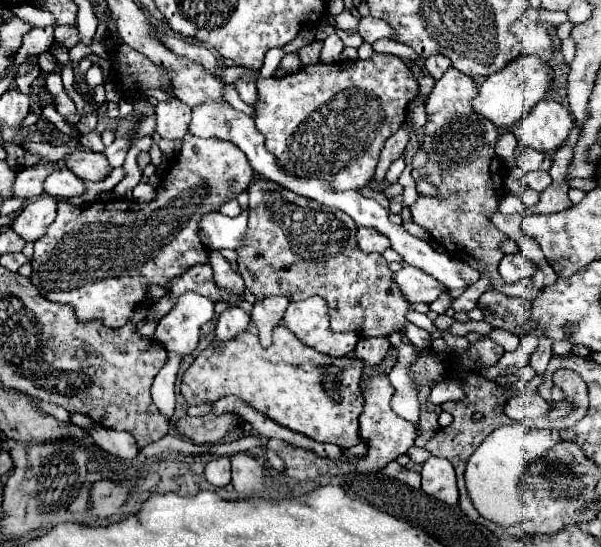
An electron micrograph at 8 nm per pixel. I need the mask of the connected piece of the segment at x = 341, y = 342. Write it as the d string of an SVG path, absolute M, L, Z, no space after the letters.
M322 297L292 301L282 321L304 345L332 357L350 355L360 339L356 333L332 333L328 305Z

